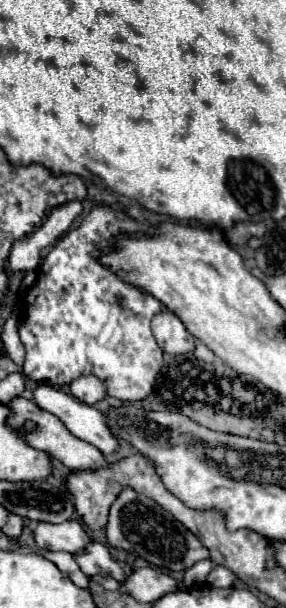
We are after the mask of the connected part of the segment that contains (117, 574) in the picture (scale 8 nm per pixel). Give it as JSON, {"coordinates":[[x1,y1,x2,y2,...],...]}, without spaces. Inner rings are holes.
{"coordinates":[[90,540,86,544,86,548,78,554,74,554,74,560,78,562,80,570,86,576,94,576,94,574,110,574,114,576,118,582,122,582,126,578,126,574,122,572,122,568,118,566,118,562,112,560,110,552,106,546]]}

